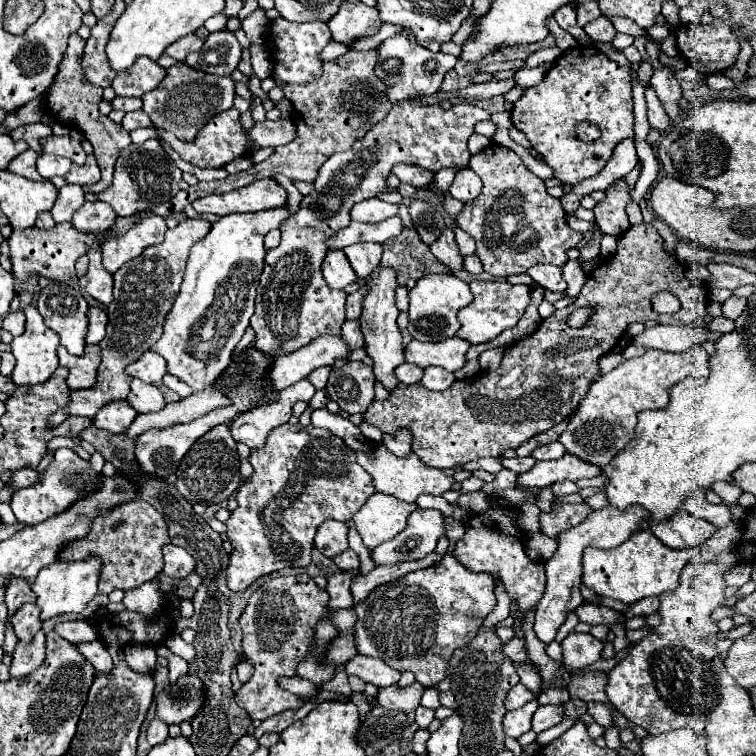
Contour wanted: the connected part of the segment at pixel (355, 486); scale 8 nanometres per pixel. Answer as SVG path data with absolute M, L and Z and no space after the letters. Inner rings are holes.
M284 423L284 425L276 427L276 429L272 429L270 435L268 435L268 439L266 439L266 443L264 443L264 447L250 451L250 465L254 467L254 473L252 473L252 477L248 479L248 483L238 489L238 493L236 493L238 509L234 509L232 515L230 515L230 519L226 521L228 539L230 539L230 543L232 543L230 563L228 563L228 567L226 567L226 585L228 585L228 589L230 589L232 593L242 593L242 591L244 591L248 585L252 585L256 579L260 579L260 577L264 577L264 575L270 575L270 573L274 573L274 571L280 571L280 569L284 569L284 567L308 567L308 565L310 565L310 557L312 557L312 547L314 547L314 535L316 535L318 527L320 527L324 521L328 521L328 519L350 521L352 515L362 507L362 503L364 503L370 495L376 493L376 489L374 489L374 485L372 485L372 477L370 477L370 473L368 473L362 465L358 465L356 453L354 453L340 437L336 437L336 435L330 433L328 429L318 429L318 427L312 427L312 425L302 427L300 423L298 423L298 425Z

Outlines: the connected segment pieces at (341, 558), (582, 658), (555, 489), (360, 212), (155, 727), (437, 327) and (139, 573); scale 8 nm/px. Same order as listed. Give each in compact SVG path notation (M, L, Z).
M348 549L348 551L344 551L344 555L338 555L336 559L332 559L342 571L356 571L358 567L360 567L360 557L352 551L352 549Z
M568 633L568 637L562 641L564 651L564 667L568 671L584 669L600 659L604 643L594 639L590 633Z
M560 481L560 483L554 483L552 485L552 493L554 495L570 495L570 493L578 493L578 491L580 489L572 481Z
M372 197L372 199L364 199L364 201L356 203L350 211L350 217L360 223L380 223L396 213L398 213L398 205Z
M158 717L152 719L152 723L148 725L146 729L146 739L150 745L160 745L164 739L168 737L168 725L166 723L160 723Z
M426 275L418 279L416 287L410 289L410 307L408 307L408 331L414 339L418 341L440 341L454 337L458 331L458 319L456 313L464 307L470 305L472 293L466 281L458 279L456 275Z
M138 499L130 503L122 503L118 507L112 507L112 511L106 511L106 515L96 515L92 519L90 533L82 539L70 541L62 547L58 559L72 563L72 561L84 561L88 557L98 557L102 561L102 571L98 579L98 591L110 593L114 589L134 589L150 579L154 579L162 567L162 547L170 543L166 523L160 523L160 513L138 513Z

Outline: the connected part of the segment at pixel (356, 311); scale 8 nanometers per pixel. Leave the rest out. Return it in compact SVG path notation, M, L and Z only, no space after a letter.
M360 285L360 289L346 299L346 319L358 319L362 315L362 303L368 293L366 285Z

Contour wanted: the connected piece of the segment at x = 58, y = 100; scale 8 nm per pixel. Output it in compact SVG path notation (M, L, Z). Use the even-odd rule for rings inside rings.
M72 33L70 39L68 39L68 47L64 51L64 57L62 57L62 63L58 65L58 75L54 79L54 83L48 87L48 93L46 93L46 99L44 99L44 105L46 109L50 111L50 115L60 121L62 125L68 125L68 127L74 127L78 129L94 147L94 157L98 161L98 167L102 171L102 179L96 183L96 185L84 185L84 191L90 191L90 193L100 193L100 191L106 191L110 185L112 185L112 173L114 173L114 163L120 155L120 151L124 147L128 147L132 143L130 139L130 133L124 131L122 125L114 123L110 117L102 115L98 111L98 103L102 101L102 89L94 87L88 83L86 75L84 75L84 69L80 65L80 59L82 59L82 51L84 51L84 45L86 41L78 35L78 33Z

